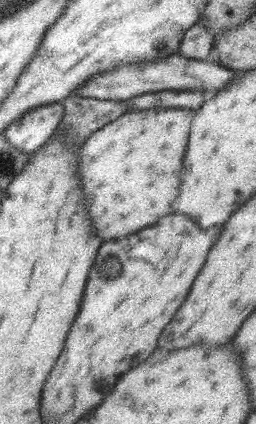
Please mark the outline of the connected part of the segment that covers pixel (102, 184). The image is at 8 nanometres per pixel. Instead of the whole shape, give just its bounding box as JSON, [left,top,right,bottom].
[76,108,192,241]

